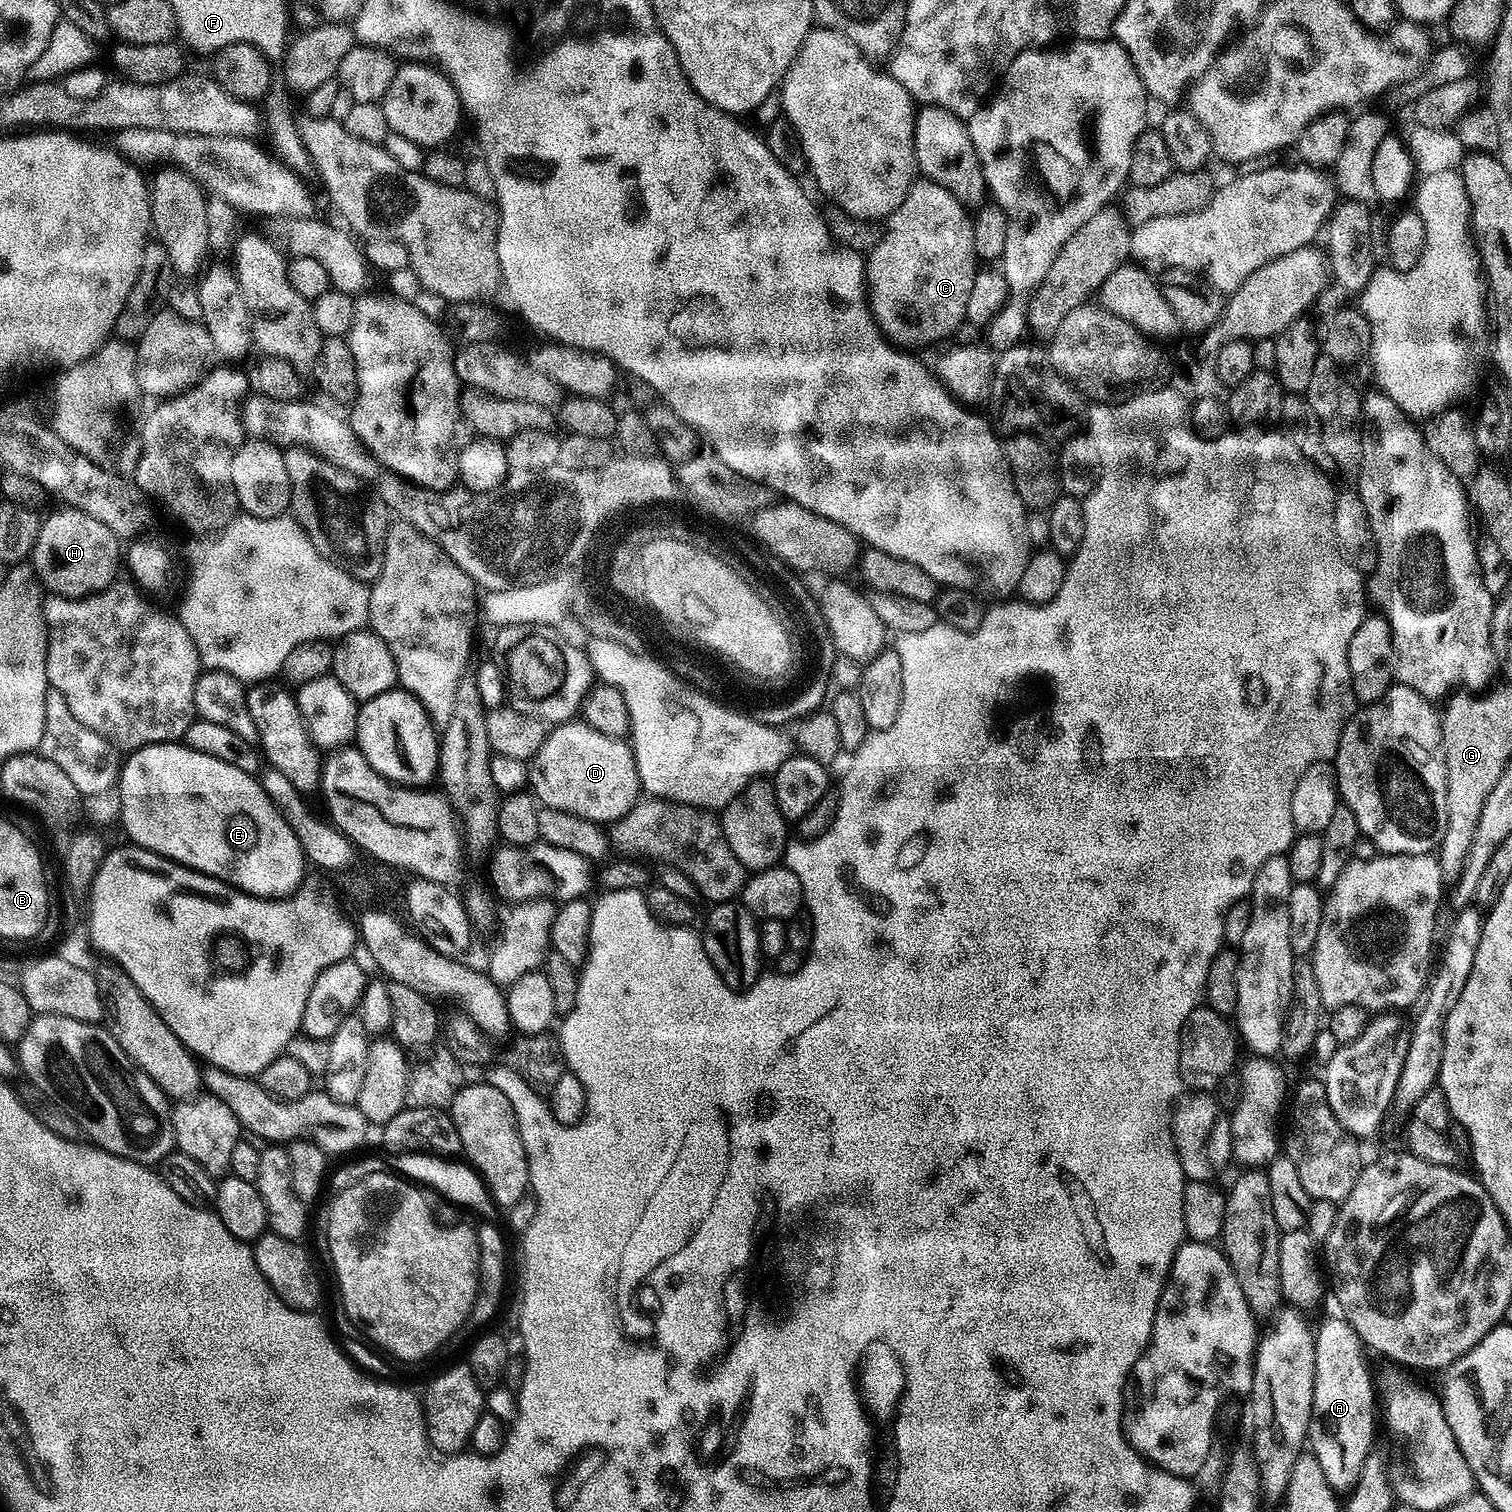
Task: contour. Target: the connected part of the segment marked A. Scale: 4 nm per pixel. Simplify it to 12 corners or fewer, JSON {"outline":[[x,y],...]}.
{"outline":[[1336,1316],[1314,1332],[1307,1443],[1347,1494],[1371,1457],[1378,1394]]}

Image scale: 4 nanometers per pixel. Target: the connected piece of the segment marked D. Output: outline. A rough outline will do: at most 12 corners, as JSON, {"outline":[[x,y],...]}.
{"outline":[[557,724],[532,755],[543,807],[607,826],[642,796],[631,743]]}

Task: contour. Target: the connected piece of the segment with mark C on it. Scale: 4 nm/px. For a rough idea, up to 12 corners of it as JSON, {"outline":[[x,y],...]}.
{"outline":[[917,179],[866,256],[866,299],[893,345],[966,319],[969,209]]}

